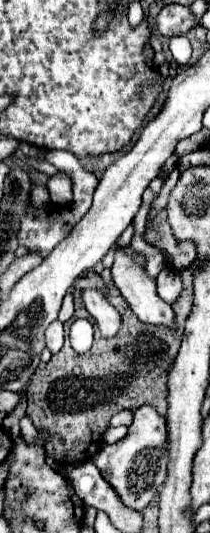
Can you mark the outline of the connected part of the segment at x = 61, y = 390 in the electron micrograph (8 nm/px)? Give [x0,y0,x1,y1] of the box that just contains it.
[27,271,193,465]

